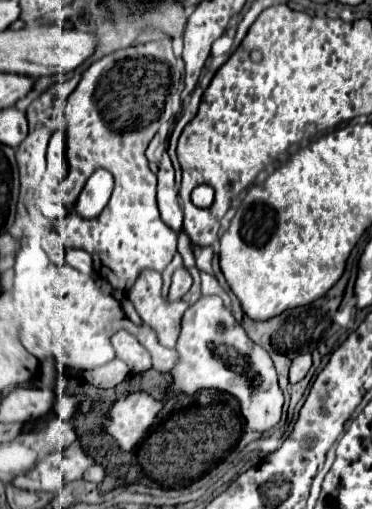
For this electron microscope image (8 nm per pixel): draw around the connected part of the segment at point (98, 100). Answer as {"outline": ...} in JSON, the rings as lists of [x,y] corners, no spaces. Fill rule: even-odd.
{"outline":[[[171,38],[153,40],[153,42],[145,42],[145,44],[137,44],[137,46],[129,46],[129,48],[111,52],[111,54],[95,60],[81,74],[81,82],[69,96],[67,108],[65,108],[69,174],[63,178],[59,192],[63,194],[63,204],[69,210],[69,214],[65,220],[55,220],[53,228],[65,238],[67,248],[81,248],[81,250],[89,252],[93,258],[95,274],[99,278],[105,278],[115,290],[125,292],[125,294],[131,290],[131,286],[135,284],[135,280],[139,278],[139,274],[143,270],[151,268],[151,270],[163,272],[177,252],[177,232],[171,230],[161,220],[157,200],[155,200],[157,176],[149,170],[149,162],[145,158],[145,148],[149,146],[149,142],[153,140],[153,136],[157,134],[157,130],[161,126],[161,116],[167,106],[167,96],[171,94],[173,64],[177,64],[177,58],[173,54]]]}

